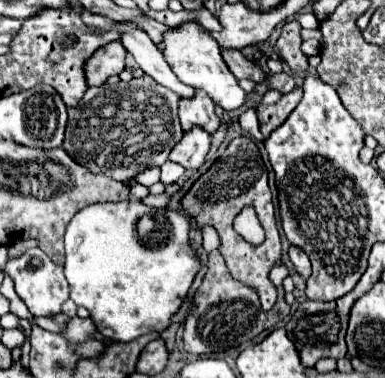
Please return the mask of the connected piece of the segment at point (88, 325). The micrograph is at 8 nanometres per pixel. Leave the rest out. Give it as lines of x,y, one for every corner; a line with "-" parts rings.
74,316
74,318
68,322
68,328
66,328
66,332
62,332
62,336
64,336
66,340
70,340
70,344
76,344
76,342
86,342
86,340
90,340
94,330
96,330
96,328
94,328
94,324
92,324
90,318
88,318
88,320
82,320
82,318

